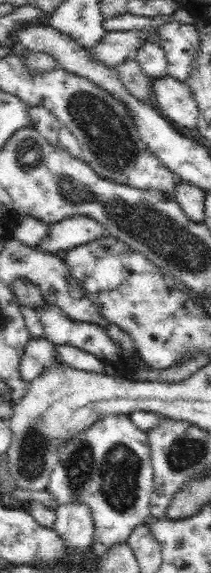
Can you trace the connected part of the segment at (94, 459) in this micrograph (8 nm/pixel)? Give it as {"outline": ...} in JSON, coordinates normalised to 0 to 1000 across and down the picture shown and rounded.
{"outline":[[[611,724],[488,726],[403,754],[374,754],[299,778],[280,806],[242,822],[218,855],[251,862],[270,883],[393,876],[431,892],[450,928],[431,955],[441,970],[488,970],[536,948],[602,948],[630,921],[701,909],[725,859],[725,812],[697,752],[640,743]]]}

